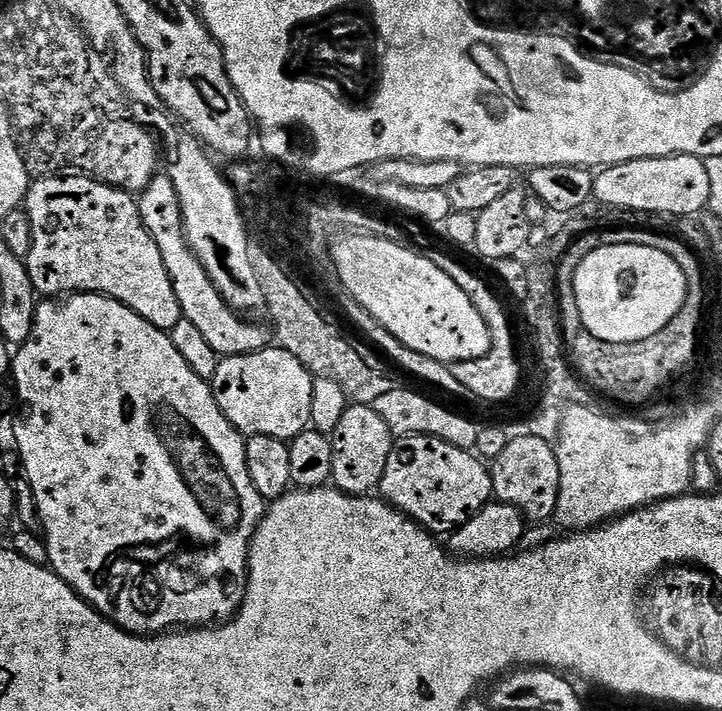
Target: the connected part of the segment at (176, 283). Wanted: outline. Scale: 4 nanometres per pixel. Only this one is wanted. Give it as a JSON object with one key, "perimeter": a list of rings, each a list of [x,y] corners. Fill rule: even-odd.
{"perimeter":[[[157,174],[143,192],[139,193],[140,217],[154,238],[154,246],[162,254],[162,262],[166,262],[166,270],[170,274],[170,282],[174,286],[174,294],[178,294],[181,317],[190,322],[206,337],[206,342],[216,351],[217,356],[241,356],[254,354],[269,347],[270,332],[267,327],[241,318],[223,300],[222,294],[215,288],[210,274],[203,268],[202,262],[191,250],[184,236],[183,216],[180,213],[178,193],[168,175]]]}

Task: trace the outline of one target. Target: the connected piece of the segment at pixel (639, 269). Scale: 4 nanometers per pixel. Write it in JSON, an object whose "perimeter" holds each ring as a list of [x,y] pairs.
{"perimeter":[[[602,244],[585,251],[577,263],[574,274],[574,295],[577,299],[577,316],[582,318],[586,330],[594,338],[602,338],[602,342],[629,344],[642,342],[650,338],[650,334],[658,334],[662,326],[670,326],[670,322],[680,314],[684,299],[688,296],[686,274],[682,274],[682,266],[670,258],[670,254],[662,254],[654,246],[638,246],[637,244]]]}

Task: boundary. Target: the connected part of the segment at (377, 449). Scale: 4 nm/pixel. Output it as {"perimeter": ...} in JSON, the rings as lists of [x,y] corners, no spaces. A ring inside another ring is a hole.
{"perimeter":[[[352,404],[342,414],[338,426],[334,426],[330,439],[332,442],[331,483],[351,496],[367,496],[375,493],[382,482],[382,474],[386,474],[386,461],[390,458],[390,450],[394,443],[390,426],[386,426],[386,422],[382,422],[382,418],[378,418],[378,414],[369,405]]]}

